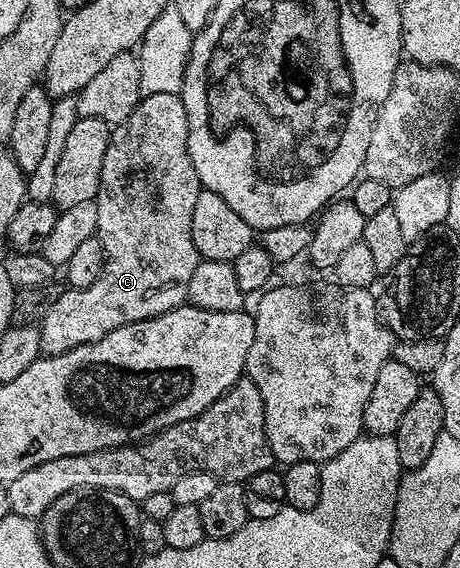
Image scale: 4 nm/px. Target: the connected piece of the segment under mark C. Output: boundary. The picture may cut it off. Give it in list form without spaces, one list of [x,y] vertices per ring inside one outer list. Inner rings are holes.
[[[173,93],[142,96],[133,113],[112,126],[109,149],[105,149],[105,162],[101,165],[101,185],[94,201],[99,226],[97,238],[103,246],[101,277],[85,289],[64,290],[53,309],[45,313],[42,323],[38,324],[44,356],[60,355],[77,345],[96,343],[113,333],[113,329],[184,306],[189,280],[201,258],[197,245],[193,245],[191,232],[191,214],[200,190],[197,169],[193,169],[189,157],[189,117],[182,98]]]

